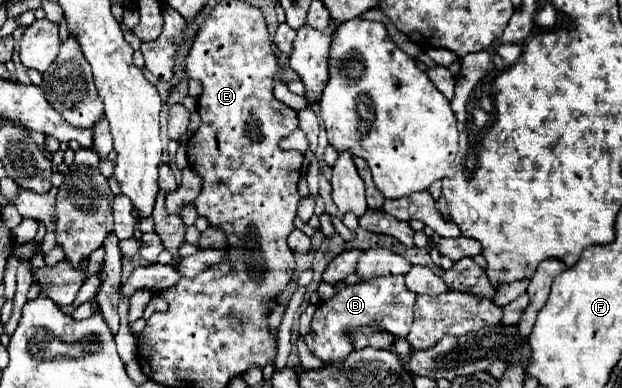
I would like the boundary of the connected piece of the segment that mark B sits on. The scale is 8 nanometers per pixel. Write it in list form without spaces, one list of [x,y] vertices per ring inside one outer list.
[[[404,275],[396,277],[382,277],[374,283],[356,283],[356,285],[346,285],[344,281],[334,285],[336,293],[332,299],[322,301],[316,307],[314,319],[312,319],[312,329],[308,335],[304,335],[304,341],[308,349],[320,357],[322,361],[344,361],[344,357],[352,349],[352,341],[348,341],[346,329],[352,327],[366,327],[372,323],[380,323],[384,329],[394,333],[396,337],[406,337],[408,329],[412,327],[412,313],[416,305],[416,293],[412,293],[406,283]]]

